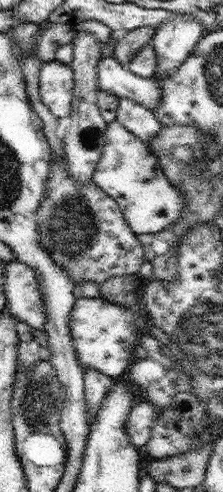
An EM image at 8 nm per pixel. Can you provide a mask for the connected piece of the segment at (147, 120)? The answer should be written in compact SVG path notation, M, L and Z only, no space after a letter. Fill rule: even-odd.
M128 97L119 99L119 109L115 121L126 128L129 138L140 138L148 146L149 140L163 127L150 109Z

